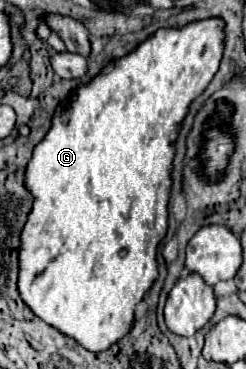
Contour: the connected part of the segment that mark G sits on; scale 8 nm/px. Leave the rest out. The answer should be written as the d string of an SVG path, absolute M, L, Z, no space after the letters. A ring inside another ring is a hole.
M208 18L194 24L186 24L186 28L178 30L158 30L152 38L142 42L134 52L128 56L108 64L88 86L78 88L70 102L62 108L58 108L50 132L44 136L44 140L34 148L32 160L26 168L26 188L34 194L34 208L28 216L28 222L22 230L22 248L20 248L20 276L18 276L18 290L22 300L30 306L30 310L48 322L50 326L58 328L62 334L78 340L86 350L102 352L110 348L110 344L118 342L122 336L126 336L134 324L134 306L144 298L144 294L150 290L152 282L158 278L158 244L164 240L168 230L168 200L172 192L172 162L174 162L174 142L178 138L178 130L182 120L188 114L188 106L192 100L196 100L210 80L214 78L222 50L224 50L224 22L220 18Z

